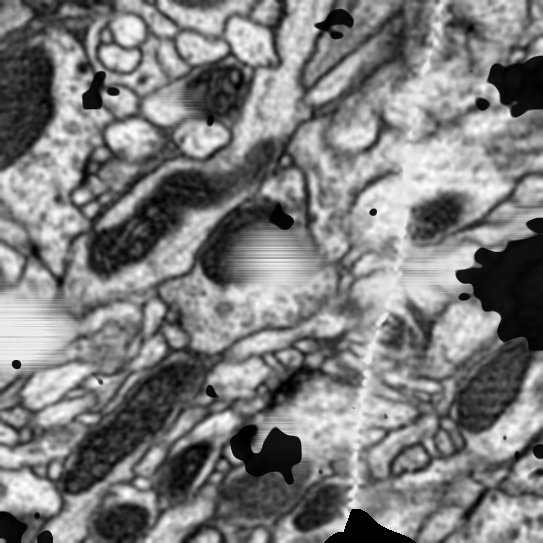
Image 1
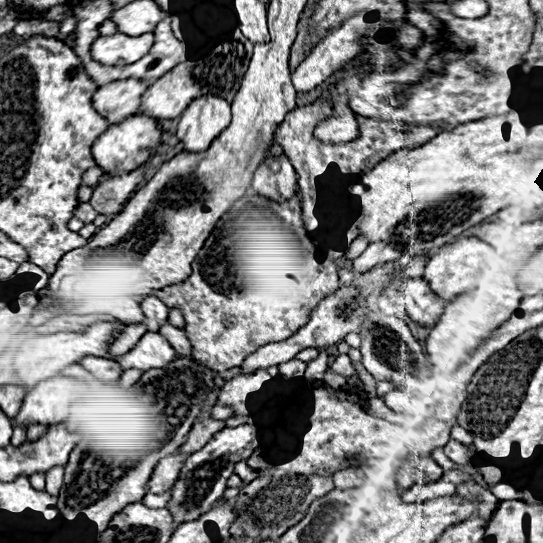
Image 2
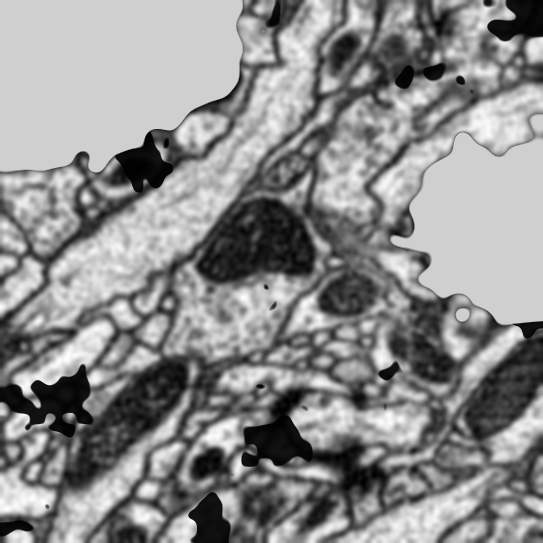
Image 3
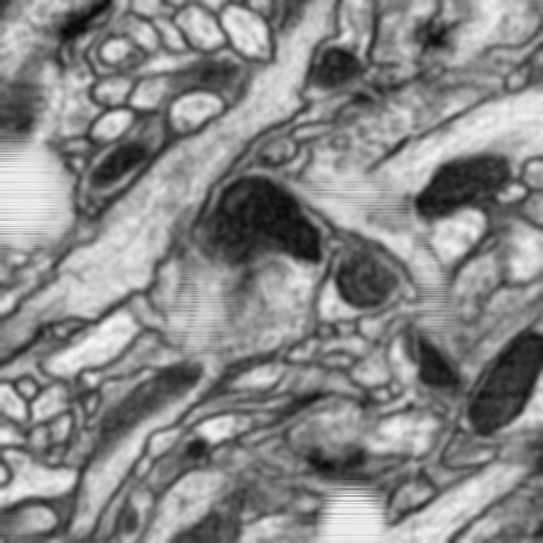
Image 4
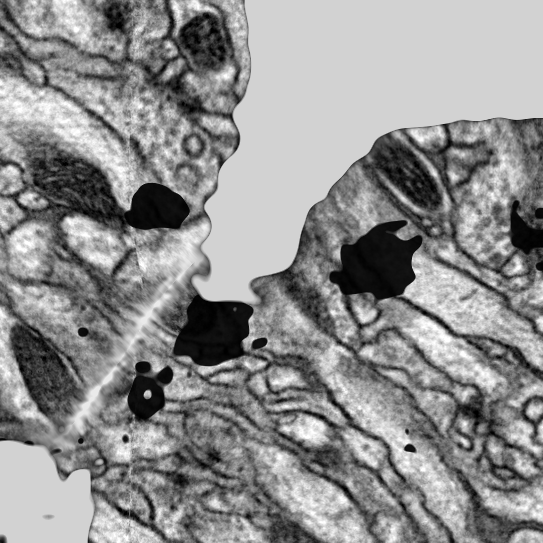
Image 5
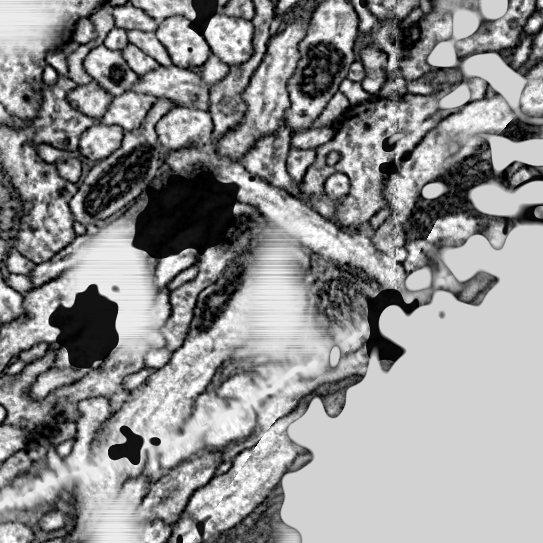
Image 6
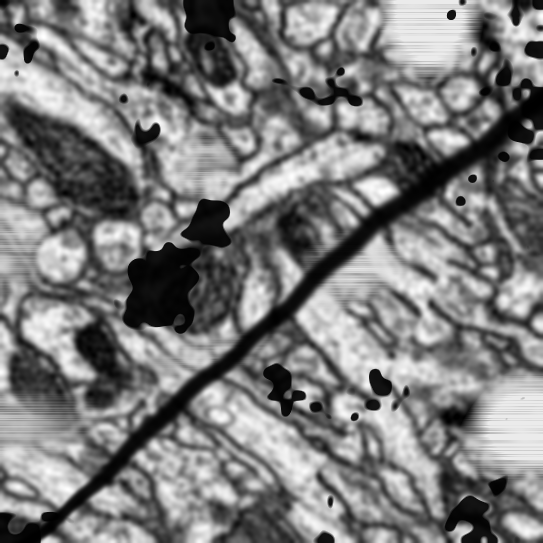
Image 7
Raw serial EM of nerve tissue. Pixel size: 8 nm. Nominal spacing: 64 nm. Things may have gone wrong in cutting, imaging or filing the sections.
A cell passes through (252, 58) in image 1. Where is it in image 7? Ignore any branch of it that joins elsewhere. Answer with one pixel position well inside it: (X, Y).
(307, 22)

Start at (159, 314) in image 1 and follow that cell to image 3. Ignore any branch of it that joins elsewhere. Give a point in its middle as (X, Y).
(147, 303)

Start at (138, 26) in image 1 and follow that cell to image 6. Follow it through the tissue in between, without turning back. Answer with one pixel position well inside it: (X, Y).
(141, 63)

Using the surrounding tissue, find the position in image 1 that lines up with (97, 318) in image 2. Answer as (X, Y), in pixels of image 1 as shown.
(104, 335)

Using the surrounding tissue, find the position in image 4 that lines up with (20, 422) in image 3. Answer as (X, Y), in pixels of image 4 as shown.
(47, 402)

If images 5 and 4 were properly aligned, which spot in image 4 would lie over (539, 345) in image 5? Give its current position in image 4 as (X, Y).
(15, 324)

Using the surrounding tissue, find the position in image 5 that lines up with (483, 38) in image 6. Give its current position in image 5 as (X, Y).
(49, 26)

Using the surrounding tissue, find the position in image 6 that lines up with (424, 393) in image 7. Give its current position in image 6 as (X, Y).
(94, 410)

